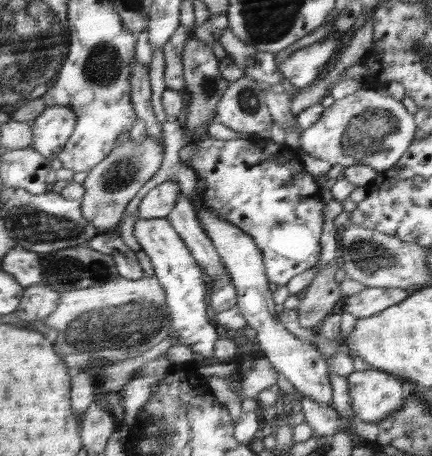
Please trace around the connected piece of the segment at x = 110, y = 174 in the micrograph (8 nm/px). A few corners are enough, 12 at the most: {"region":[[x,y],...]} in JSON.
{"region":[[128,140],[89,171],[83,212],[114,233],[161,170],[165,144]]}

